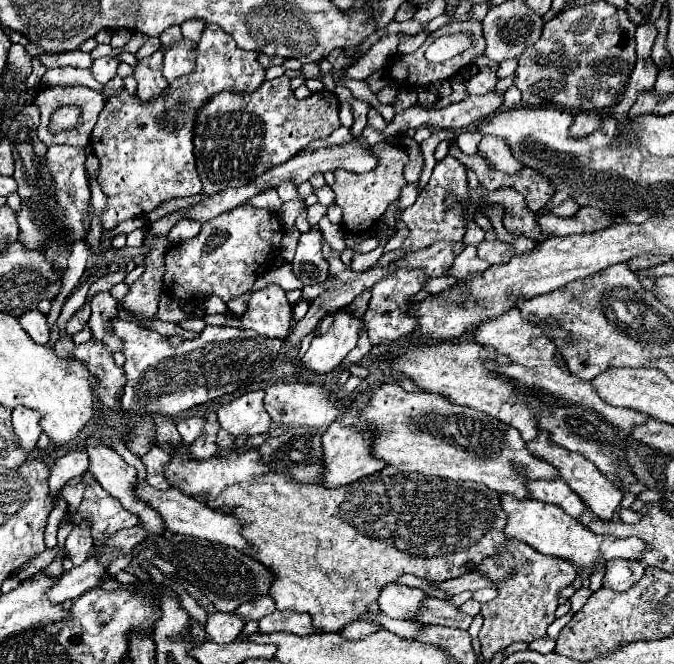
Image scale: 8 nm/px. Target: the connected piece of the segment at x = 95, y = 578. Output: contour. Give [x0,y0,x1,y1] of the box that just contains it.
[47,558,109,604]

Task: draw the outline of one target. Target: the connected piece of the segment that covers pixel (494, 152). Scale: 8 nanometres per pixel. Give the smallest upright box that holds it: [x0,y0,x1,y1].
[479,136,523,174]

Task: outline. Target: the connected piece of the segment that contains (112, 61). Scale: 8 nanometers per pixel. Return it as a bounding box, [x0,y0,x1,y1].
[91,56,121,84]

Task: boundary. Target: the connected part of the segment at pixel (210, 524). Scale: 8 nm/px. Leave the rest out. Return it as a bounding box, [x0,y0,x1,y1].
[135,480,245,550]

